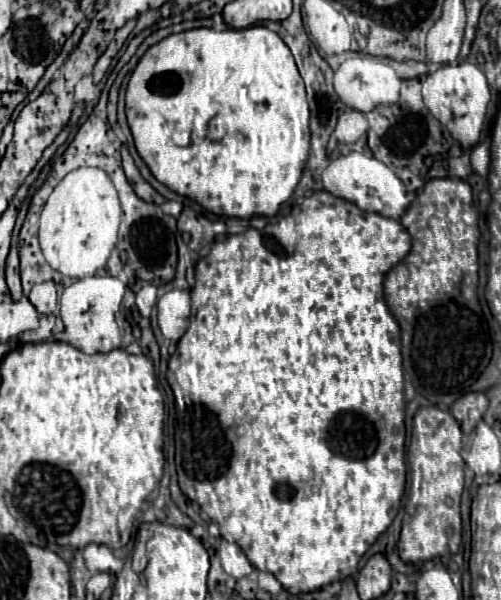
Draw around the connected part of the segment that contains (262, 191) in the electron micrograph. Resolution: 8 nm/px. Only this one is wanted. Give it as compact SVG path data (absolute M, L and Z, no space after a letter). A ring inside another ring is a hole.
M263 25L241 31L191 29L151 45L129 79L125 113L137 153L153 177L223 217L275 215L297 187L309 155L309 105L303 79L289 47Z

